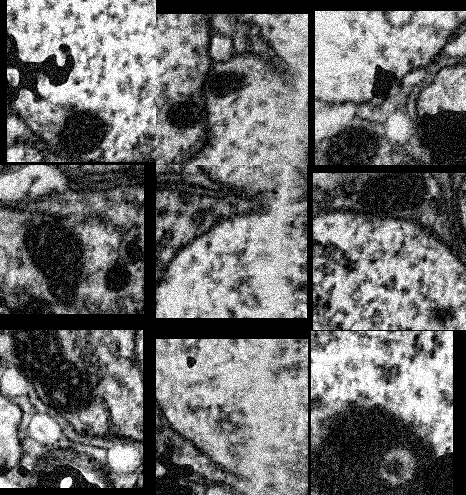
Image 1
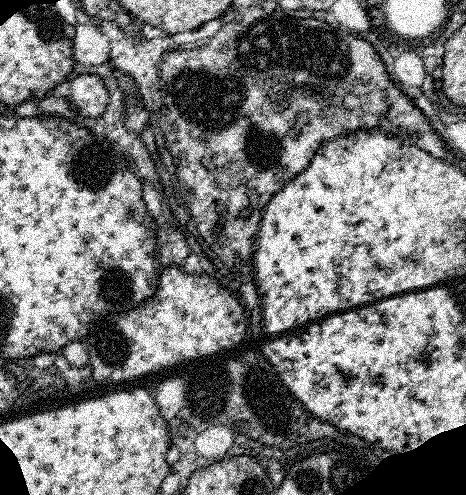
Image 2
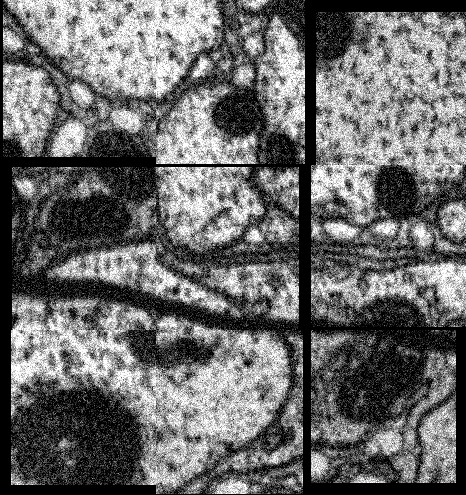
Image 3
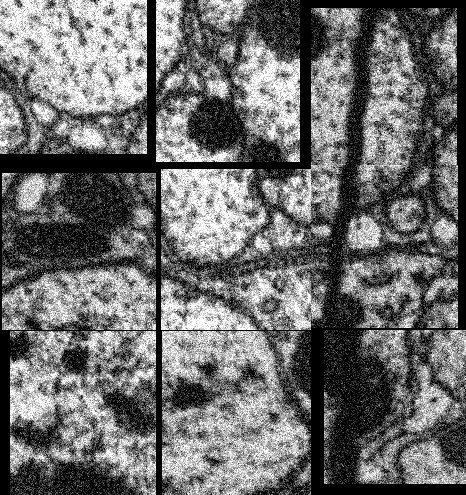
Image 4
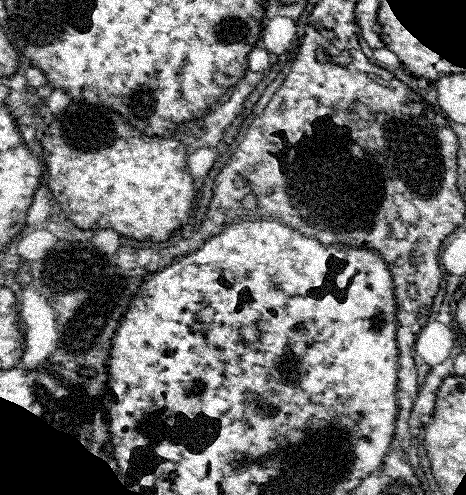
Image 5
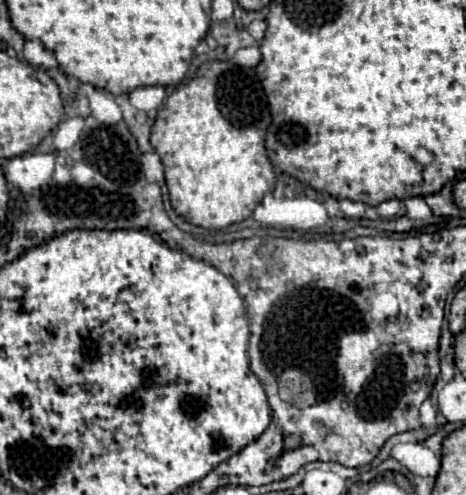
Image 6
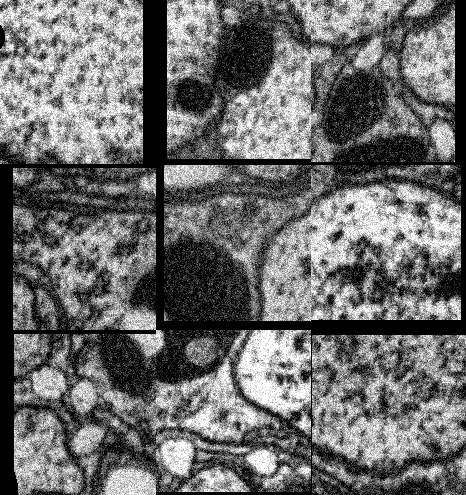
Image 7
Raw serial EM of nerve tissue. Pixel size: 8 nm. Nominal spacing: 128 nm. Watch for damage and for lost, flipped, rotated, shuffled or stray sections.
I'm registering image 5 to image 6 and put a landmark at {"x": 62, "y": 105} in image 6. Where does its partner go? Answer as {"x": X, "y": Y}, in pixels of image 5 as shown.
{"x": 3, "y": 282}

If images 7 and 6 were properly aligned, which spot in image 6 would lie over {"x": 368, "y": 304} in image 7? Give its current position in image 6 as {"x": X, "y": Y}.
{"x": 119, "y": 357}

